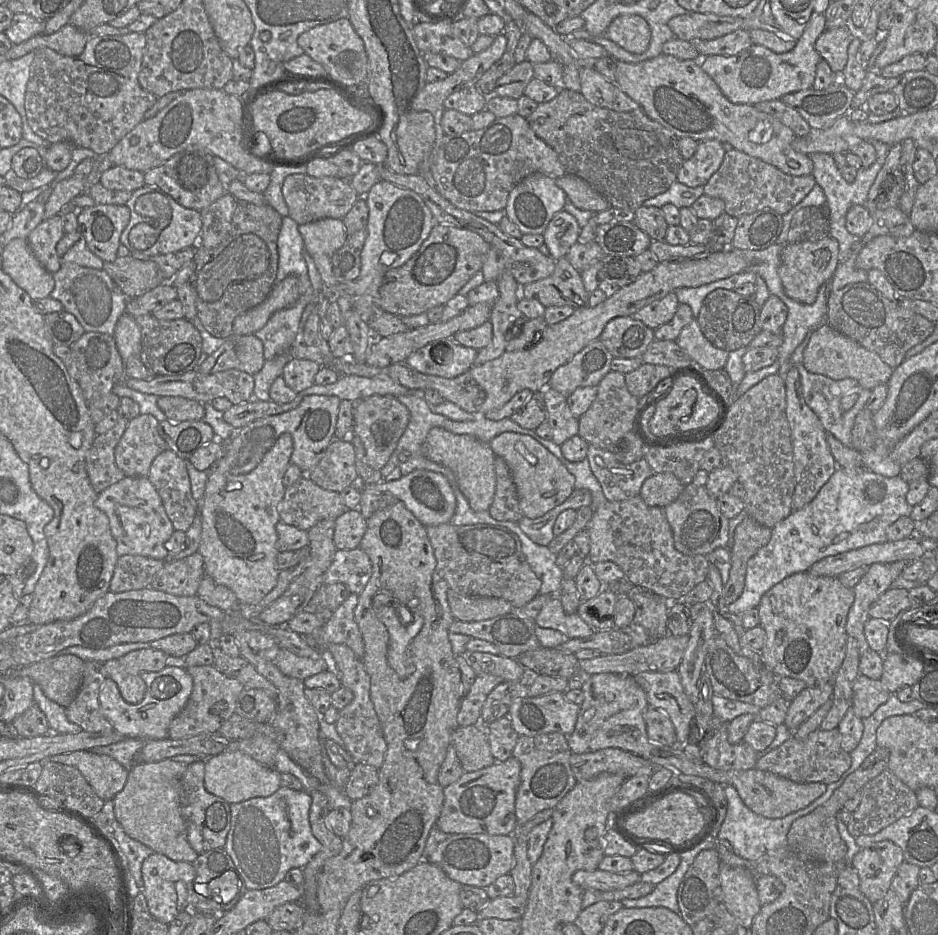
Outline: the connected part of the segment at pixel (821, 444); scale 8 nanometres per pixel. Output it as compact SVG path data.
M797 365L791 368L785 376L786 414L790 424L794 452L795 491L793 496L793 511L802 509L818 494L838 469L837 462L831 453L827 432L817 414L806 404L803 396L801 378Z

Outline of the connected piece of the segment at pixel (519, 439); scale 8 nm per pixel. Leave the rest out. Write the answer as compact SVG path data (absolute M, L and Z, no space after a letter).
M504 432L490 442L493 453L507 464L517 490L524 517L535 519L562 504L575 490L575 477L546 447L529 435Z

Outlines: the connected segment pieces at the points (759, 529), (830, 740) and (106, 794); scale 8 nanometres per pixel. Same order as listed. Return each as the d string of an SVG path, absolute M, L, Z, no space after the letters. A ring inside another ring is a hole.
M747 517L735 531L734 545L731 549L731 569L729 579L724 584L725 605L736 601L745 586L747 563L771 539L772 529Z
M837 728L815 730L804 739L791 736L779 747L769 750L758 757L755 768L768 771L796 783L837 782L851 766L851 756L841 747L841 734Z
M92 750L57 754L49 757L48 761L77 768L103 800L113 800L124 788L129 771L110 756Z

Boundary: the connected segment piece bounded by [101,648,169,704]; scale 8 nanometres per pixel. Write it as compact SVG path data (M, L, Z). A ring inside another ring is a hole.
M154 648L134 650L102 663L101 672L105 678L117 684L126 702L136 704L146 693L146 684L141 678L141 673L161 671L167 667L168 656L165 652Z

